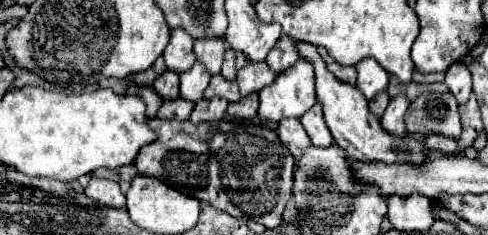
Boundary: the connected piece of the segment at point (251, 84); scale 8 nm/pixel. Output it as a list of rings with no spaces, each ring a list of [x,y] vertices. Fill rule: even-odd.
[[[249,61],[239,73],[237,73],[237,83],[241,89],[241,95],[247,97],[249,93],[261,91],[263,87],[271,85],[275,81],[275,73],[269,69],[269,65],[265,61],[261,63],[253,63]]]

